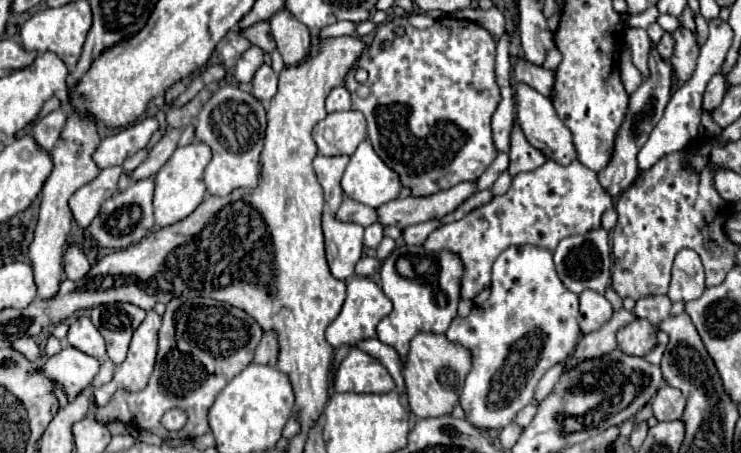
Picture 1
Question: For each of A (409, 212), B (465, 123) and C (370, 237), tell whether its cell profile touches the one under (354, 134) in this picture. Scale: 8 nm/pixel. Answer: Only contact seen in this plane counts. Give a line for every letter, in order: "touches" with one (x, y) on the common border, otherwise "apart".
A: apart
B: touches (365, 120)
C: apart

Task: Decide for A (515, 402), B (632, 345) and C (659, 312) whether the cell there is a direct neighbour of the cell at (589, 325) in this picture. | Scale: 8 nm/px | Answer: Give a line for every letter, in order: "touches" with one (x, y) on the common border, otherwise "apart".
A: touches (576, 315)
B: apart
C: apart

